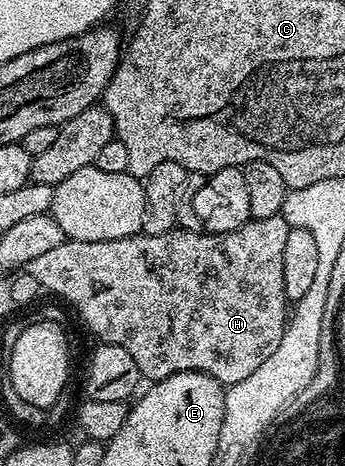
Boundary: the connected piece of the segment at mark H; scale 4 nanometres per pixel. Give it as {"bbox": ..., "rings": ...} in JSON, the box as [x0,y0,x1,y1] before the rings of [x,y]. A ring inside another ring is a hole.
{"bbox":[26,216,290,386],"rings":[[[271,216],[261,220],[248,220],[242,227],[233,232],[220,234],[205,234],[200,230],[173,230],[166,234],[154,234],[153,236],[131,236],[129,240],[107,240],[106,242],[86,242],[78,244],[75,242],[65,242],[54,246],[54,250],[46,250],[42,258],[34,258],[26,265],[27,271],[38,280],[41,289],[53,292],[56,296],[61,296],[68,304],[73,304],[80,311],[80,316],[84,319],[84,324],[97,337],[97,341],[114,346],[122,346],[122,350],[130,353],[130,358],[138,362],[138,370],[145,381],[155,382],[170,378],[176,372],[205,372],[210,374],[225,386],[242,382],[242,378],[250,378],[270,354],[274,354],[274,349],[278,347],[278,342],[282,342],[284,327],[288,325],[290,315],[290,302],[284,293],[282,286],[282,262],[284,261],[284,251],[286,250],[286,234],[289,226],[284,221],[284,217]]]}

